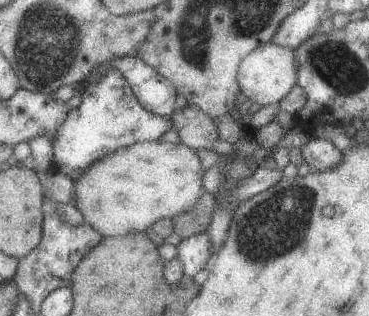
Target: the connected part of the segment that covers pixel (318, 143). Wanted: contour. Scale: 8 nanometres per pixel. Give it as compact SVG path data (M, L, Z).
M310 135L310 141L302 147L304 159L313 170L324 171L327 168L336 168L344 162L344 152L329 140Z

